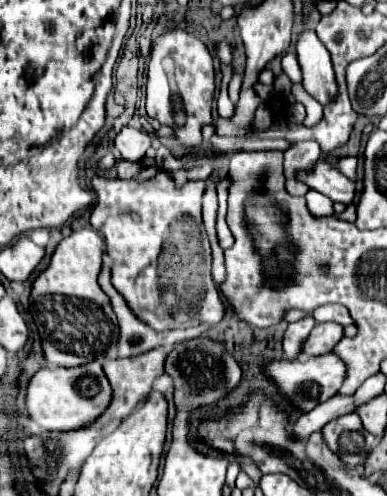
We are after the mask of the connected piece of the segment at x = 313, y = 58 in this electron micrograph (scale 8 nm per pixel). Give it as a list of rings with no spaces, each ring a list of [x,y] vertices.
[[[304,31],[296,43],[298,61],[302,67],[304,89],[322,105],[328,105],[338,95],[334,69],[326,47],[320,43],[314,31]]]

